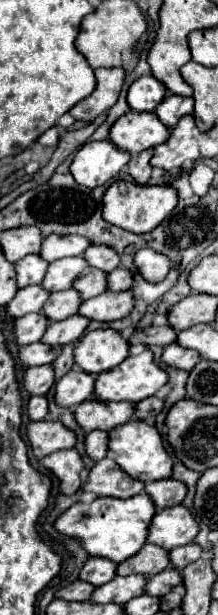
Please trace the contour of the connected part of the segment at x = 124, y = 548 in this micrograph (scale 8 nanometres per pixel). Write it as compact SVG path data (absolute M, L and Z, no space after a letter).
M138 494L134 498L96 498L90 504L78 502L72 508L68 508L58 520L56 520L56 530L74 536L82 542L82 546L92 554L92 556L102 556L114 562L124 562L136 552L142 550L146 544L146 532L150 528L150 520L154 518L154 500L150 496Z

